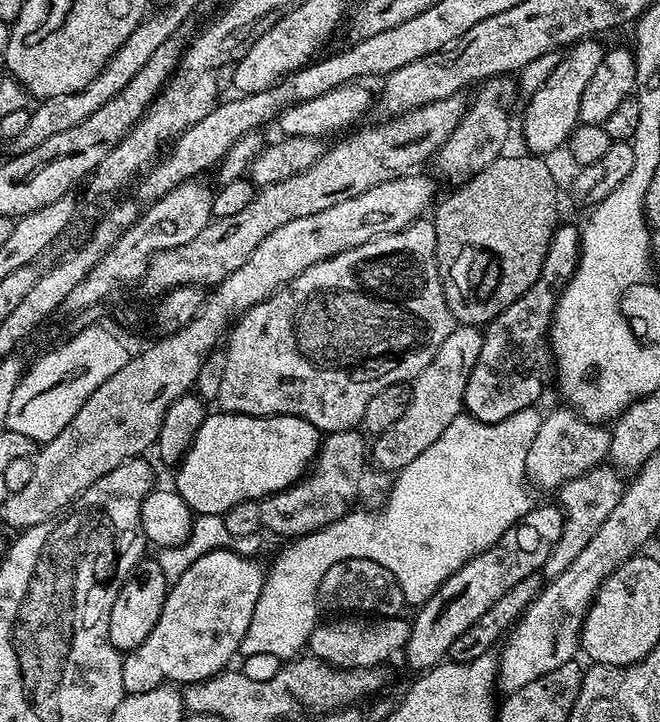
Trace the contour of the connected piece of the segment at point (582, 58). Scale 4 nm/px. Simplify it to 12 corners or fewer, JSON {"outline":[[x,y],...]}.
{"outline":[[596,38],[563,53],[529,95],[529,153],[563,149],[606,51]]}

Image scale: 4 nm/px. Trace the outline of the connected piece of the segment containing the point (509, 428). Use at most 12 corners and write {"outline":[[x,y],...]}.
{"outline":[[535,407],[461,414],[381,512],[293,539],[240,643],[309,647],[330,566],[390,565],[429,600],[533,508]]}

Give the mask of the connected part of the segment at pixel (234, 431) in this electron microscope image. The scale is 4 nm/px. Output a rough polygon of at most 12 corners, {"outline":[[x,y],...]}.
{"outline":[[205,415],[174,490],[223,516],[295,484],[322,433],[297,416]]}

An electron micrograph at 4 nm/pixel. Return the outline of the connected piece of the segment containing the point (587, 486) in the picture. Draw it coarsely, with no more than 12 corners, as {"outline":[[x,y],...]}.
{"outline":[[597,466],[564,483],[562,538],[542,572],[562,574],[624,492],[621,473]]}

